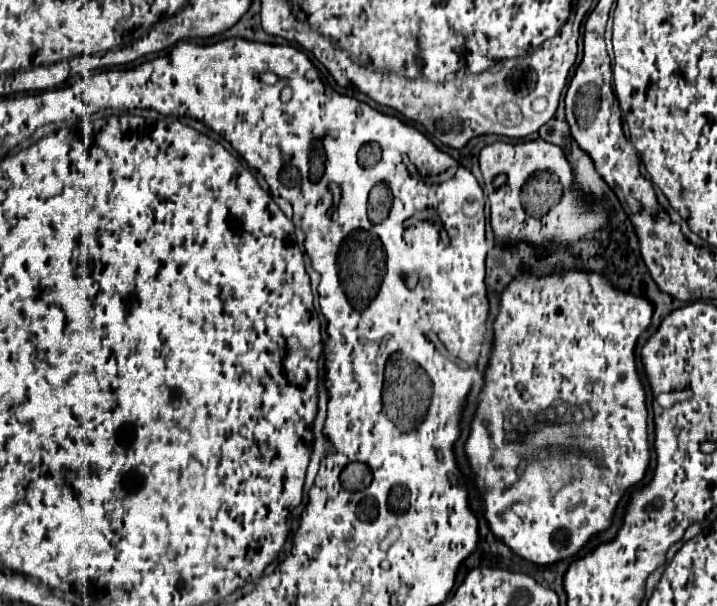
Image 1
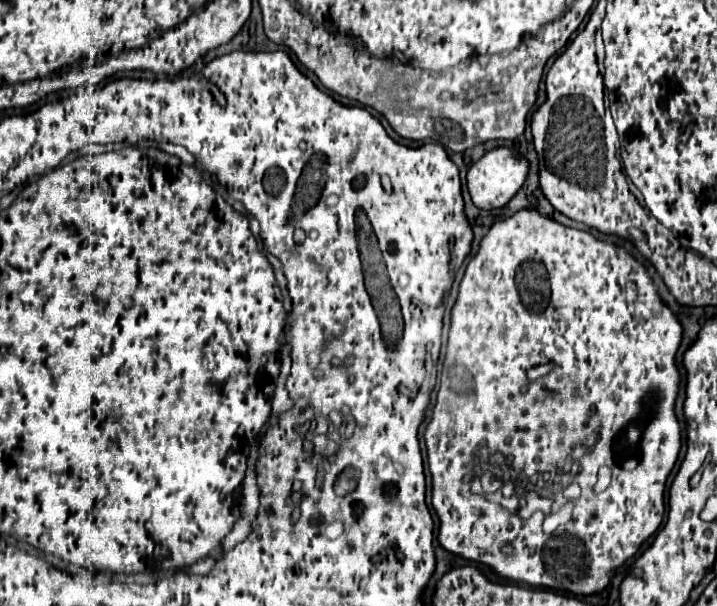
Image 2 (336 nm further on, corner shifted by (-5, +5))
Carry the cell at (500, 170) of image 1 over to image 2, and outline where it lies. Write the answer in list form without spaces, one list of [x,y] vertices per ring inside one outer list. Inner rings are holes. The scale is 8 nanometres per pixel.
[[[498,147],[488,151],[480,161],[476,161],[468,173],[466,173],[466,185],[468,185],[468,193],[472,197],[472,203],[478,209],[500,209],[504,207],[514,195],[516,191],[522,187],[524,179],[528,175],[528,161],[518,155],[514,149],[508,147]]]

